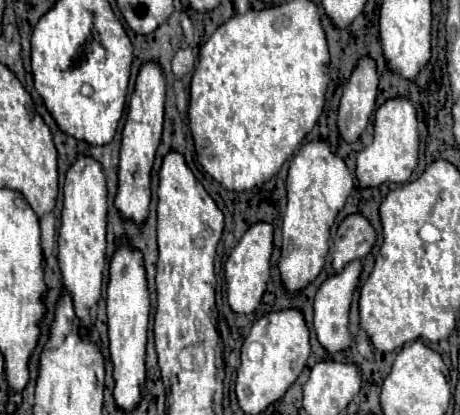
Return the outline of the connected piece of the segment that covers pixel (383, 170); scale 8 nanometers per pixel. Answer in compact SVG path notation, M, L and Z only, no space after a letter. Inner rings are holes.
M406 96L386 100L374 116L374 142L366 146L356 158L356 178L362 188L380 186L384 182L408 182L418 164L418 114Z

